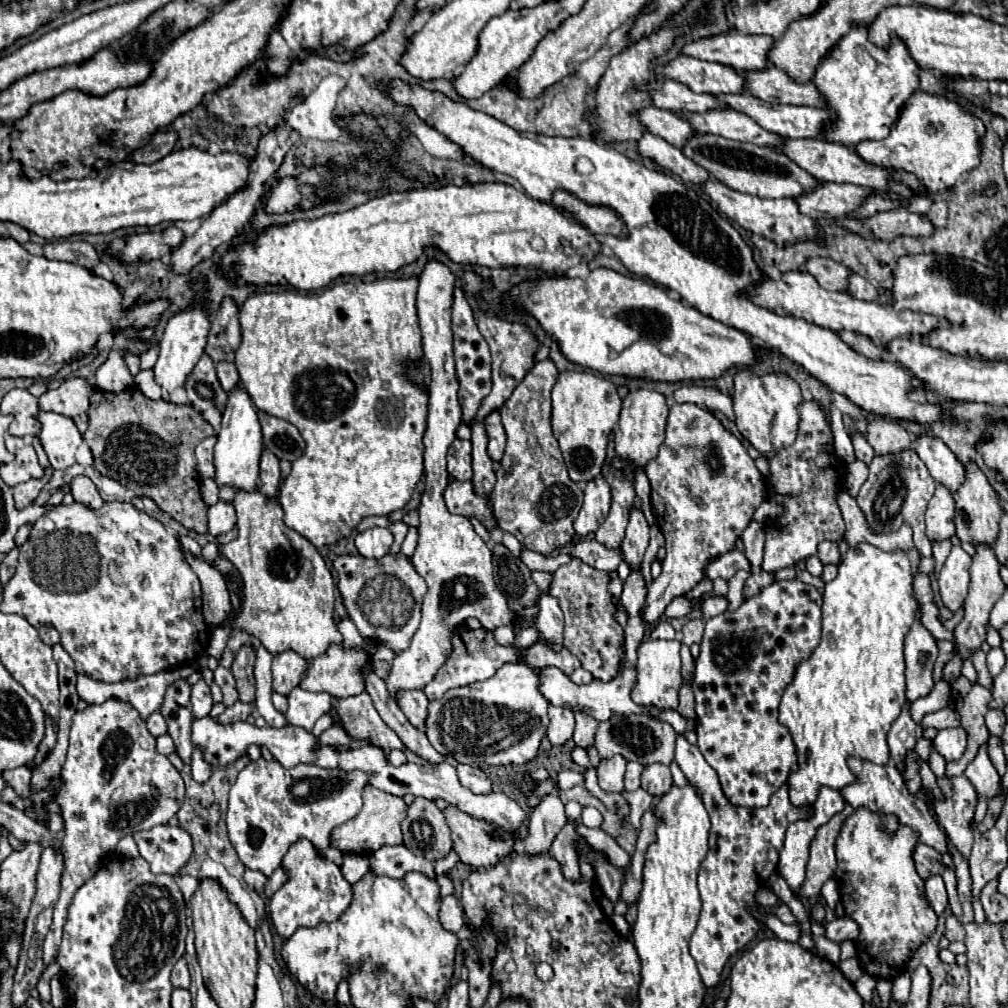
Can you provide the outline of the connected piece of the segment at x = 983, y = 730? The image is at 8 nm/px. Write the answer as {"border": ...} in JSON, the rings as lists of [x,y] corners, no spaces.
{"border":[[[973,685],[973,689],[969,691],[969,695],[963,697],[963,701],[965,703],[959,709],[959,715],[961,715],[961,725],[969,735],[969,743],[961,759],[947,763],[947,777],[961,775],[965,767],[977,757],[979,747],[987,743],[987,727],[983,717],[987,713],[987,703],[991,701],[991,691],[987,691],[981,685]]]}

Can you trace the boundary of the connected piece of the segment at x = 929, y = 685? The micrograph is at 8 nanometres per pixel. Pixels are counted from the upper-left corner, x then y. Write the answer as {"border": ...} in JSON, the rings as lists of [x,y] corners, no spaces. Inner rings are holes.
{"border":[[[919,613],[915,623],[905,639],[905,679],[907,691],[905,697],[909,703],[927,697],[933,689],[933,667],[937,661],[939,649],[933,635],[919,623]]]}

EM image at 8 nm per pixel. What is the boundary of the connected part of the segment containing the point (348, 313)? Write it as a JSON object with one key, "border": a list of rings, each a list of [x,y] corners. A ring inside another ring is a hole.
{"border":[[[411,277],[403,281],[381,279],[373,283],[335,283],[319,295],[305,295],[291,289],[283,293],[253,293],[241,307],[241,317],[239,317],[241,345],[235,353],[235,365],[239,369],[241,383],[257,409],[289,421],[299,429],[299,433],[305,439],[305,451],[299,459],[295,459],[293,469],[283,479],[279,491],[279,503],[285,511],[285,525],[295,529],[305,539],[309,539],[317,549],[325,545],[333,545],[343,537],[349,537],[363,517],[389,515],[391,511],[403,509],[411,499],[417,481],[423,475],[423,433],[427,429],[427,395],[423,393],[421,387],[411,385],[403,377],[403,365],[401,365],[403,359],[419,359],[423,355],[415,297],[417,297],[417,279]]]}

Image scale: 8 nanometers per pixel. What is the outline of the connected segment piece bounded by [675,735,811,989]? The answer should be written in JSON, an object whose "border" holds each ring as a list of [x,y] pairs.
{"border":[[[683,735],[677,737],[675,761],[689,779],[699,787],[699,799],[707,807],[711,819],[709,831],[709,853],[699,867],[699,893],[701,893],[701,915],[691,935],[689,949],[691,957],[697,961],[703,985],[715,989],[721,981],[721,973],[729,957],[741,951],[757,933],[759,923],[747,913],[749,907],[755,907],[755,891],[761,889],[769,875],[777,871],[777,855],[783,847],[787,825],[805,819],[811,815],[809,807],[793,807],[789,801],[789,789],[783,785],[777,793],[771,795],[771,803],[761,809],[737,807],[731,805],[723,795],[717,771],[705,761],[699,747],[691,745]]]}

